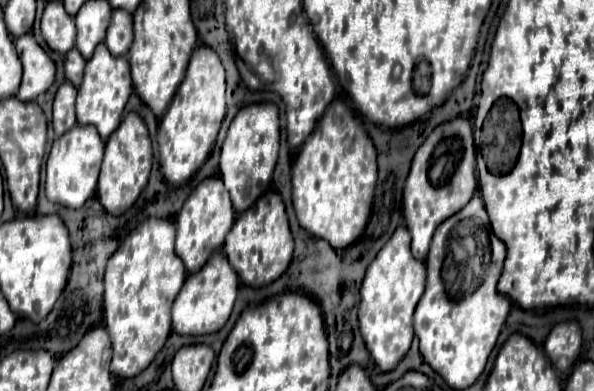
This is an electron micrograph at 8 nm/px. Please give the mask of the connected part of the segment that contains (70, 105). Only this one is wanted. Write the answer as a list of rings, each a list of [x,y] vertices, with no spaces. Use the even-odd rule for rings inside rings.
[[[64,82],[54,98],[54,132],[56,136],[62,136],[66,130],[70,130],[76,124],[74,114],[74,102],[76,102],[76,86],[72,82]]]

